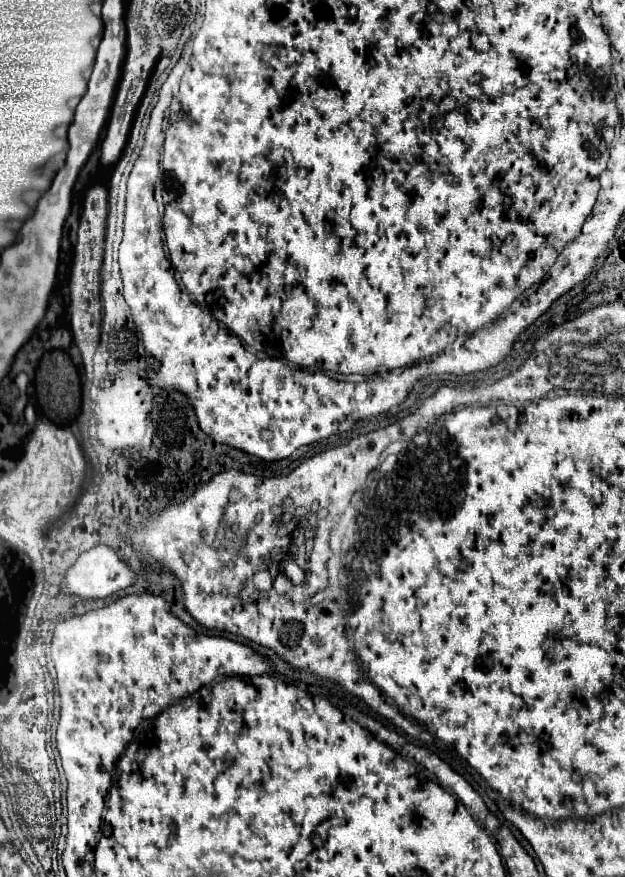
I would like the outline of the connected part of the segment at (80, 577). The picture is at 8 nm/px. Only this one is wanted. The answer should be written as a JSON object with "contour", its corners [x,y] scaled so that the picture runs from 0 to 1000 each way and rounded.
{"contour":[[[154,620],[150,625],[144,625],[141,629],[134,629],[122,643],[106,652],[102,659],[102,675],[109,677],[122,677],[131,682],[170,682],[189,673],[198,673],[205,668],[211,668],[218,664],[218,655],[214,650],[205,645],[205,641],[198,641],[186,627],[179,627],[170,620]]]}

